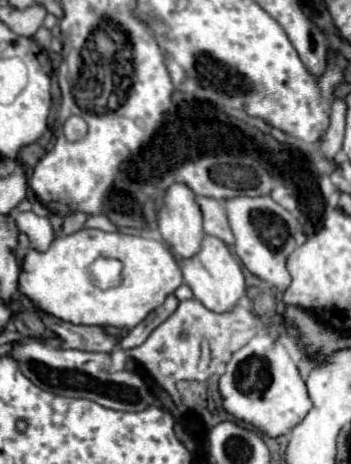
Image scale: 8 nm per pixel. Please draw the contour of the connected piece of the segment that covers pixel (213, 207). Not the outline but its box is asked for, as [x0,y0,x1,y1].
[196,197,234,245]

